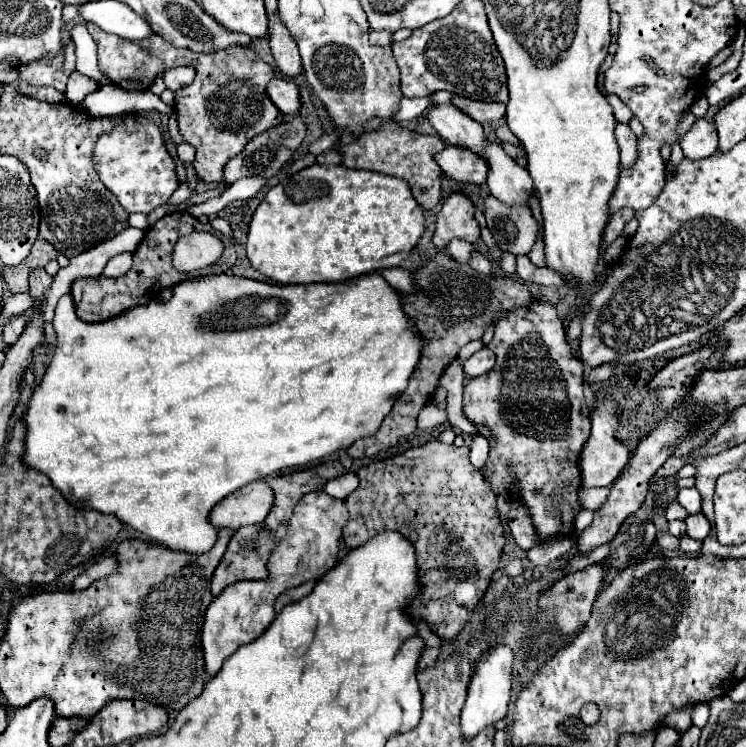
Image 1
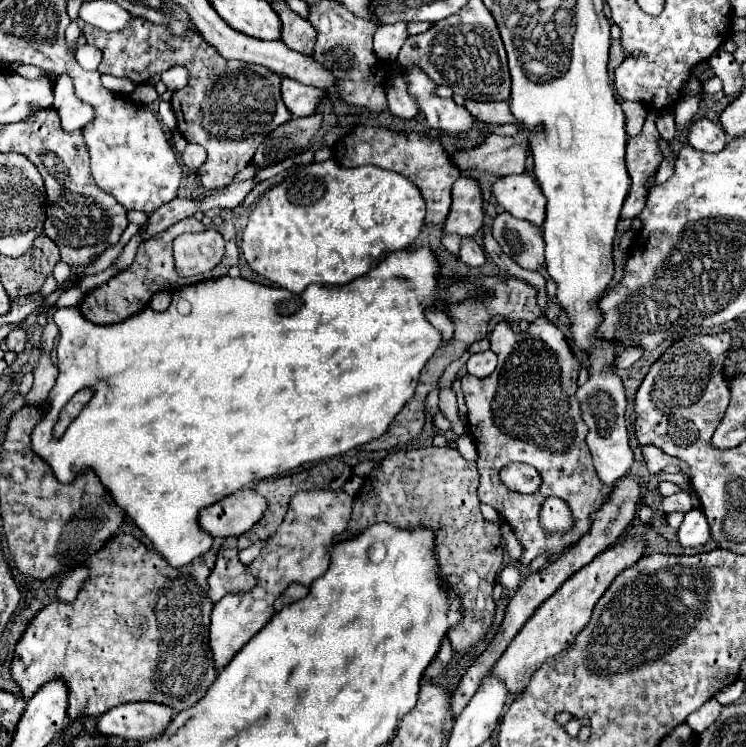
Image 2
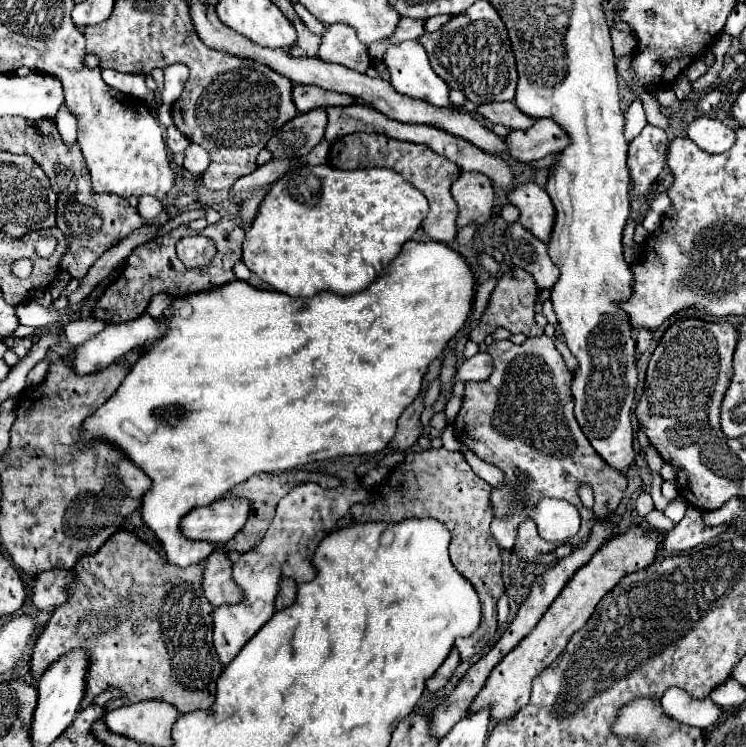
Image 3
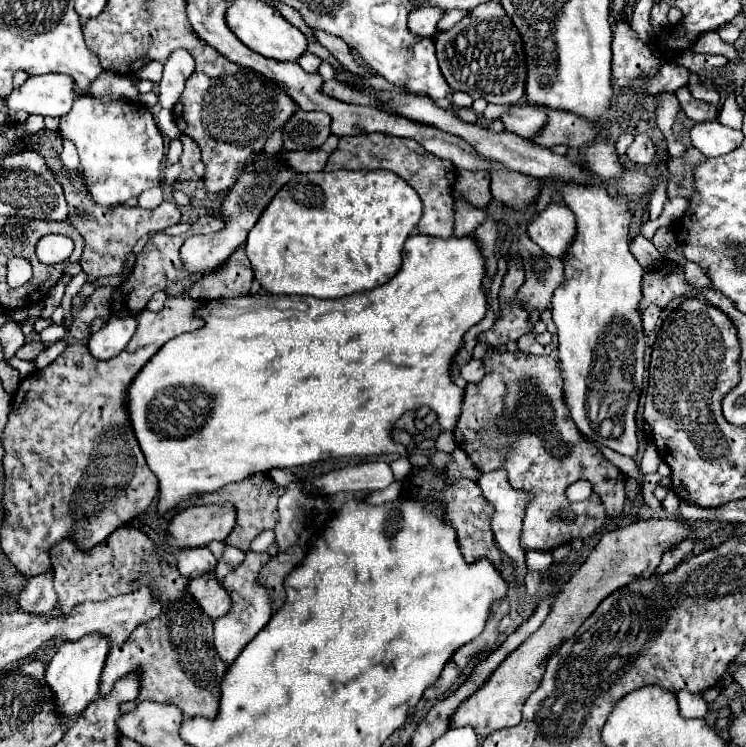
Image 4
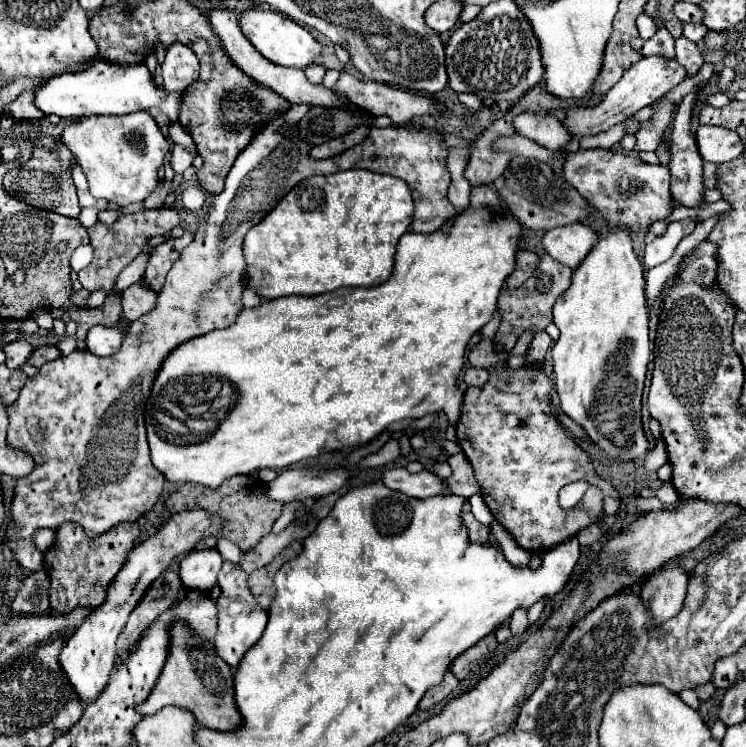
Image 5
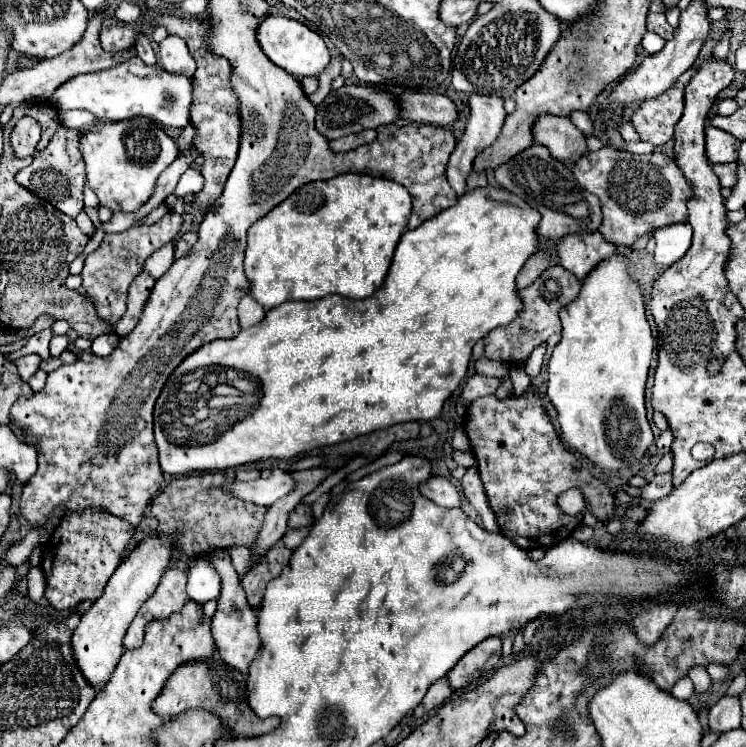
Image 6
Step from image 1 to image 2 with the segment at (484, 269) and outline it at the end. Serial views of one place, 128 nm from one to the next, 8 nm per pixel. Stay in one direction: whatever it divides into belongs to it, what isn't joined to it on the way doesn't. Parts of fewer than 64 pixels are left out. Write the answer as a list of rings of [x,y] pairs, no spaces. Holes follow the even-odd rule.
[[[462,238],[462,246],[460,246],[460,260],[466,262],[468,266],[482,266],[486,262],[486,254],[482,250],[482,246],[478,246],[472,238]]]

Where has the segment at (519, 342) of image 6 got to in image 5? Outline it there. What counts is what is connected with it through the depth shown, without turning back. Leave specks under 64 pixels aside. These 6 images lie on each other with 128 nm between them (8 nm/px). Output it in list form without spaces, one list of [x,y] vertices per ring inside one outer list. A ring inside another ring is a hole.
[[[540,254],[536,274],[530,276],[526,280],[526,284],[520,286],[520,290],[506,290],[498,296],[498,310],[502,316],[502,324],[494,336],[494,342],[502,344],[504,350],[512,350],[518,336],[524,330],[534,328],[536,332],[542,332],[552,322],[552,306],[554,306],[556,298],[564,290],[568,290],[570,282],[572,282],[572,270],[568,266],[562,266],[560,262],[552,260],[548,254]]]

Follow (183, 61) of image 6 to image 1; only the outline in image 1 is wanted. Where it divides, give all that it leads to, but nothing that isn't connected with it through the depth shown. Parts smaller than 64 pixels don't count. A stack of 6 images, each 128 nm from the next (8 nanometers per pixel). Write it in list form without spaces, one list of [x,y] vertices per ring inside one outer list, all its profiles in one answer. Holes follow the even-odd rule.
[[[180,66],[180,68],[166,70],[166,72],[164,72],[164,82],[166,82],[166,86],[168,86],[170,90],[176,92],[176,90],[188,86],[188,84],[194,80],[194,76],[196,76],[194,68],[190,68],[190,66]]]

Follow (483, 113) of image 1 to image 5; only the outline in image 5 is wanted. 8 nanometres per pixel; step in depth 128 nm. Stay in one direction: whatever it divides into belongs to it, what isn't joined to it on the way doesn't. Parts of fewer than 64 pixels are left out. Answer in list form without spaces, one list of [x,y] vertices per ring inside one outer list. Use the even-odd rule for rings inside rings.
[[[522,112],[520,116],[516,116],[512,126],[516,128],[518,134],[522,134],[550,150],[562,150],[562,146],[570,142],[570,134],[562,126],[562,122],[550,114],[542,114],[542,112],[524,114]]]

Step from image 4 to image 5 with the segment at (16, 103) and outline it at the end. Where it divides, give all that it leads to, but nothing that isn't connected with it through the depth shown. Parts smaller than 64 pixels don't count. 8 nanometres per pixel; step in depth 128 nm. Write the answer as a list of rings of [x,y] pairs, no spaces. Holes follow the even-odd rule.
[[[98,62],[86,72],[78,72],[78,74],[66,72],[42,82],[38,92],[34,92],[34,106],[46,116],[56,114],[64,120],[68,118],[72,120],[86,114],[130,114],[138,110],[158,108],[170,120],[176,122],[180,112],[180,94],[178,92],[168,94],[164,88],[156,88],[154,78],[144,64],[122,66],[122,64]]]

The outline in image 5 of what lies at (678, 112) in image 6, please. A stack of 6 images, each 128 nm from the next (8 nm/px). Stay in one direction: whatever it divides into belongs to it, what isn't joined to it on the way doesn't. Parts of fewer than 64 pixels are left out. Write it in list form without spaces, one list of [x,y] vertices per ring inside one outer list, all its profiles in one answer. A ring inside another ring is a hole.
[[[680,36],[676,40],[676,60],[684,68],[688,68],[688,76],[694,76],[700,70],[700,66],[704,64],[704,58],[702,58],[698,46],[694,42],[690,42],[686,36]],[[661,98],[655,103],[654,110],[653,116],[642,123],[640,130],[636,132],[636,146],[634,146],[636,152],[648,152],[658,148],[658,144],[662,142],[664,130],[671,122],[674,104]]]

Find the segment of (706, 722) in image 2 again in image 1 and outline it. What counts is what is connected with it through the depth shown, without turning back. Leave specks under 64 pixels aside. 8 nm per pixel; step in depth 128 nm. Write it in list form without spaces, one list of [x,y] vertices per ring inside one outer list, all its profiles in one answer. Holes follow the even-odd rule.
[[[696,704],[696,706],[694,706],[694,712],[692,712],[692,722],[694,722],[694,726],[704,728],[706,722],[708,722],[708,714],[710,714],[708,704]]]

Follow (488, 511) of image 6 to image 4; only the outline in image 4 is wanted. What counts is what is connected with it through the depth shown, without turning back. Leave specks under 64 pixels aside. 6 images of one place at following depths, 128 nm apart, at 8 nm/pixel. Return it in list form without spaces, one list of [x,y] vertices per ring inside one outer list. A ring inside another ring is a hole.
[[[456,448],[452,452],[452,456],[454,456],[454,460],[446,470],[450,482],[456,478],[472,478],[472,480],[480,478],[480,472],[476,472],[476,468],[472,468],[472,462],[468,460],[468,454],[464,454],[460,448]]]

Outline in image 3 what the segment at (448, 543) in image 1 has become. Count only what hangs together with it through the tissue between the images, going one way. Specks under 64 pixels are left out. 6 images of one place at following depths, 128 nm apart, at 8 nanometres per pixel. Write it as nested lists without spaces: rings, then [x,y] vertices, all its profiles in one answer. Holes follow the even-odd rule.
[[[430,448],[424,452],[410,452],[404,462],[390,470],[388,478],[376,488],[368,490],[370,500],[354,504],[350,508],[356,522],[400,522],[406,518],[436,518],[450,530],[450,560],[462,576],[476,588],[482,606],[482,620],[476,632],[468,638],[458,638],[456,648],[460,658],[466,660],[484,650],[484,646],[496,634],[496,602],[504,594],[502,582],[502,556],[496,544],[490,522],[494,518],[488,494],[490,486],[480,480],[466,464],[462,452],[450,452],[446,448]]]

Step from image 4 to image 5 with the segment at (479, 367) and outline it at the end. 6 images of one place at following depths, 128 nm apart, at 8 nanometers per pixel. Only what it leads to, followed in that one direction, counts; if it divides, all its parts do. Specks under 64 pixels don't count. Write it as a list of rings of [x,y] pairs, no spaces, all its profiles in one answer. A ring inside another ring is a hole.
[[[470,366],[464,374],[464,382],[468,386],[482,386],[482,384],[486,384],[486,380],[488,380],[488,370],[484,370],[484,368]]]

